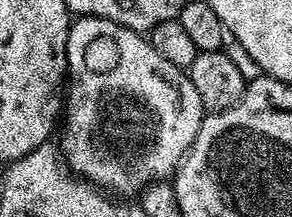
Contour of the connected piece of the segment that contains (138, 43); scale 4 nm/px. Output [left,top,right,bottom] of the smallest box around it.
[58,16,206,198]

